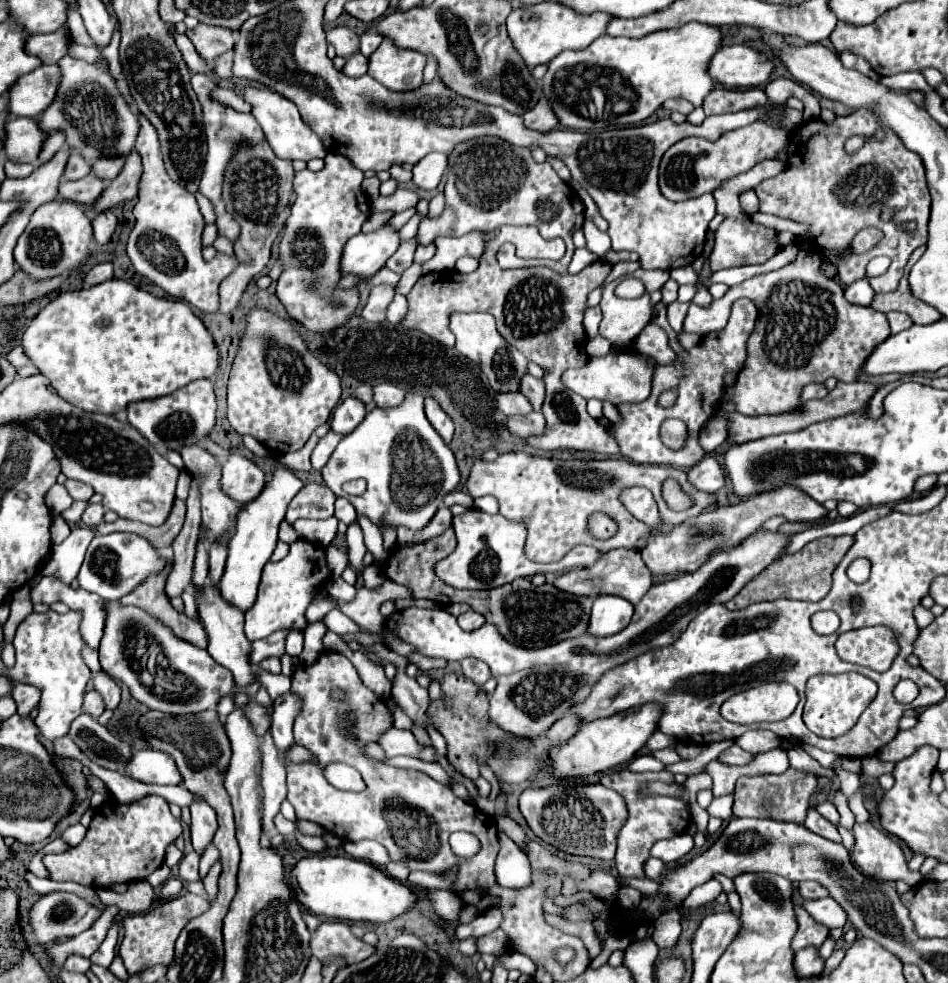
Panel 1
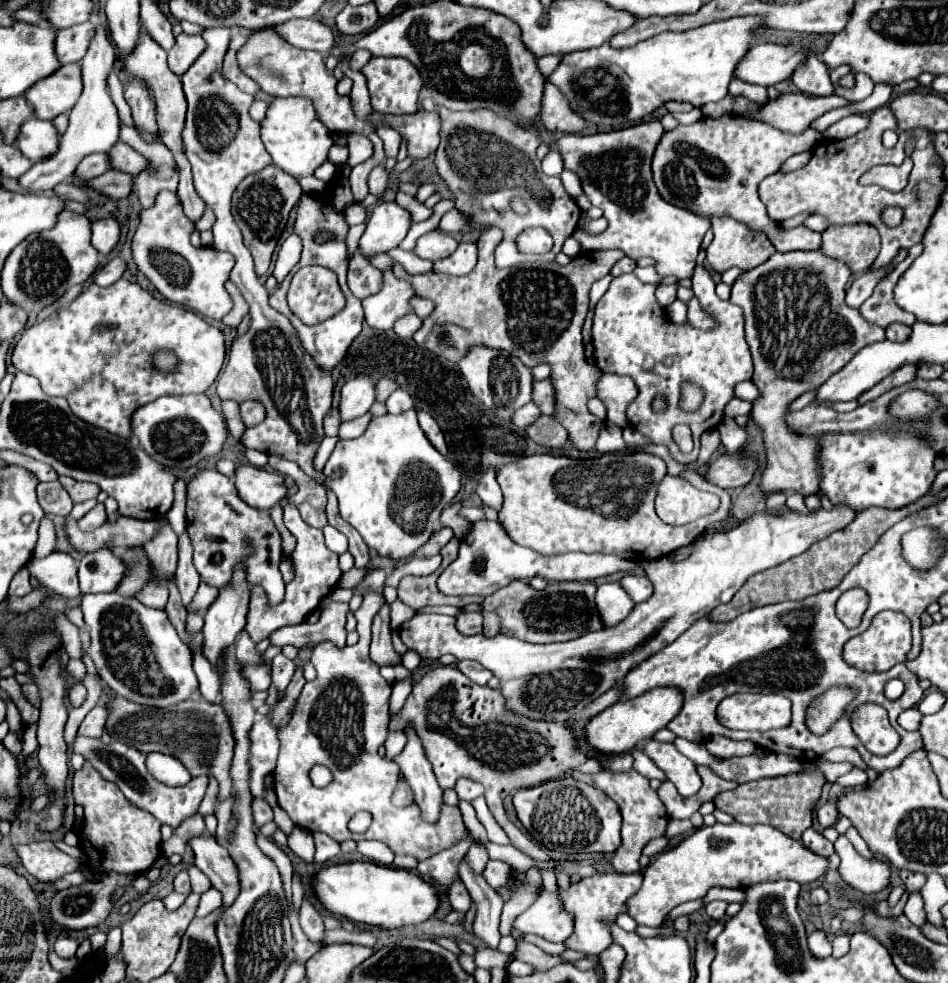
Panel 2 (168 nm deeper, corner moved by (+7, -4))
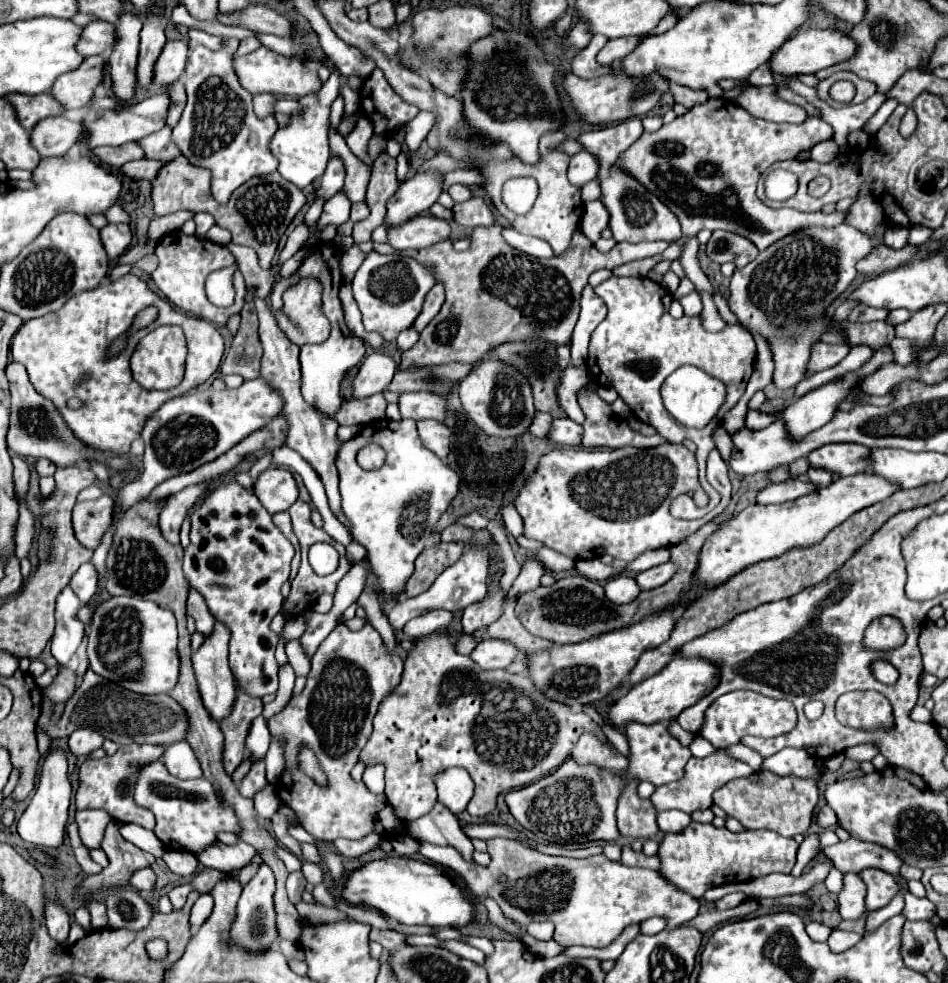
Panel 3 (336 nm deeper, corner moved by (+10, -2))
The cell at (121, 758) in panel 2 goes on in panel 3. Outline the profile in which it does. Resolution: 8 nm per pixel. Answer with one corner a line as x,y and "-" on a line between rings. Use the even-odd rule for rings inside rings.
154,761
138,773
134,801
156,815
154,833
162,841
166,851
188,851
196,855
216,843
218,833
240,833
240,821
236,819
236,813
232,811
232,807
220,801
218,791
212,783
208,783
208,779
176,779
168,773
162,761

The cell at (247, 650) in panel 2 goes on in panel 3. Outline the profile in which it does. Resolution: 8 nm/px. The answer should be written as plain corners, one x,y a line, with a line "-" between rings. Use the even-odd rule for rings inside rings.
236,481
216,485
194,509
192,509
190,547
184,551
184,577
190,585
204,595
208,609
230,629
230,669
236,677
238,689
252,697
264,697
278,691
278,663
274,649
278,633
270,631
272,619
282,611
282,585
290,575
290,561
294,557
292,543
272,523
270,513
256,499
256,495

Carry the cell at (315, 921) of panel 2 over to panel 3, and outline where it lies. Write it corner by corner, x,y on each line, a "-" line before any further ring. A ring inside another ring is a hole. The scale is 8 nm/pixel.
294,871
288,875
288,881
286,881
286,889
288,889
288,897
292,903
298,903
302,899
302,891
306,887
306,879
302,875
302,871

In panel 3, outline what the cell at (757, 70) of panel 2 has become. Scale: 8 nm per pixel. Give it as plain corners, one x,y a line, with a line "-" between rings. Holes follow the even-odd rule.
806,29
782,45
782,49
772,57
770,69
784,77
798,77
804,73
816,73
820,69
832,67
836,63
842,63
844,59
852,59
852,55
856,55
856,43
852,43
846,33
836,29

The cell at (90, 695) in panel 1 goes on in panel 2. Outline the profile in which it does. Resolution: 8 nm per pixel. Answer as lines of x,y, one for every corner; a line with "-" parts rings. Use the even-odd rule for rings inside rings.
83,683
71,685
67,697
69,697
69,701
71,701
73,707
81,707
81,705
85,703
85,699
87,699
87,689
85,689
85,685
83,685

